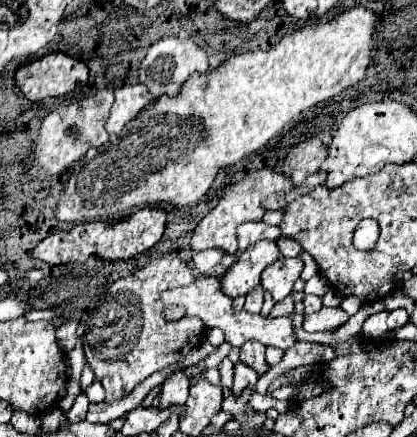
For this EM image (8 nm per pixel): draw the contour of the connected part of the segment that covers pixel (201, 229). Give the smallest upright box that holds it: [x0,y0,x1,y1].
[191,169,293,253]

